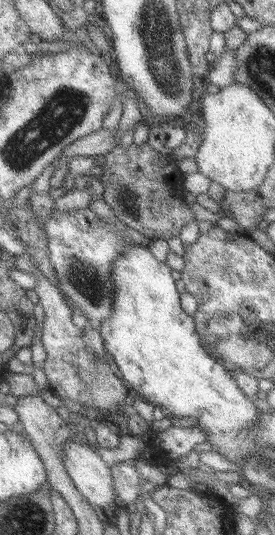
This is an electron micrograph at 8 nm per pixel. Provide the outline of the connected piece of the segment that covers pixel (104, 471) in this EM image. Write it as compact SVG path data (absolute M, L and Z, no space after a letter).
M67 441L63 445L63 466L74 489L98 516L103 517L104 508L116 504L110 470L97 452Z

